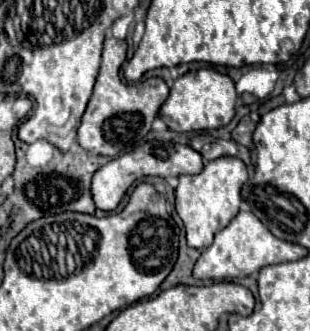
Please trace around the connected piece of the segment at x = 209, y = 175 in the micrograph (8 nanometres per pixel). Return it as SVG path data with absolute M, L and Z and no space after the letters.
M220 157L208 161L204 171L198 175L180 175L180 185L176 187L176 211L184 221L190 247L200 251L210 247L214 233L222 231L238 215L242 205L240 189L246 181L248 171L238 157Z

